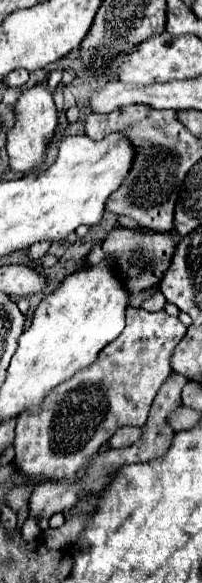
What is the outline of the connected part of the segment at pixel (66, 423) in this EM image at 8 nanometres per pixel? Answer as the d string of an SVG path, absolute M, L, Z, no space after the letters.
M130 307L126 311L126 327L120 333L118 339L108 343L98 359L78 371L74 377L68 381L60 383L54 387L46 399L40 403L40 407L32 413L20 415L18 425L16 425L16 465L30 477L36 479L72 479L76 471L104 445L108 439L114 435L116 429L124 425L134 425L142 427L146 423L148 411L154 403L154 397L158 395L162 383L170 377L172 373L172 355L176 345L182 341L186 335L186 325L178 317L170 317L164 309L156 313L148 313L144 309L134 309Z

